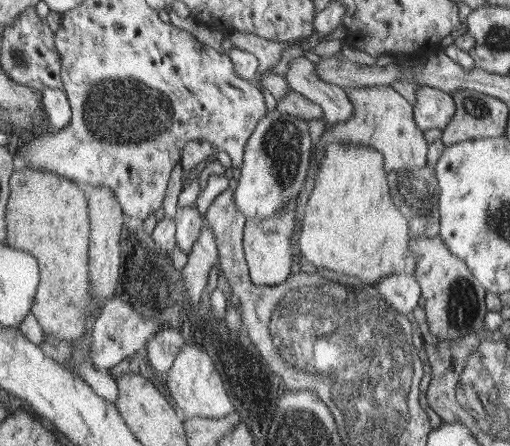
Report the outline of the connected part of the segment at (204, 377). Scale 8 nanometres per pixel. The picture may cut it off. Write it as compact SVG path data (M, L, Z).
M182 346L166 374L166 386L168 386L170 396L174 400L174 405L185 414L186 419L226 418L234 412L234 406L230 404L230 398L224 390L222 378L218 376L214 368L213 358L205 350Z

